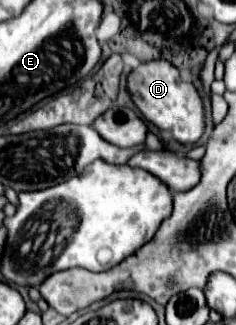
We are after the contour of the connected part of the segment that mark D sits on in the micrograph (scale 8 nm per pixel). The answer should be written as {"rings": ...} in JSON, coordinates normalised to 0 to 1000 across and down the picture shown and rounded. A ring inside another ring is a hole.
{"rings":[[[695,182],[602,194],[542,231],[542,280],[593,348],[669,397],[720,403],[754,440],[822,446],[864,415],[873,348],[856,298],[814,255],[763,249],[763,225],[729,194]]]}

